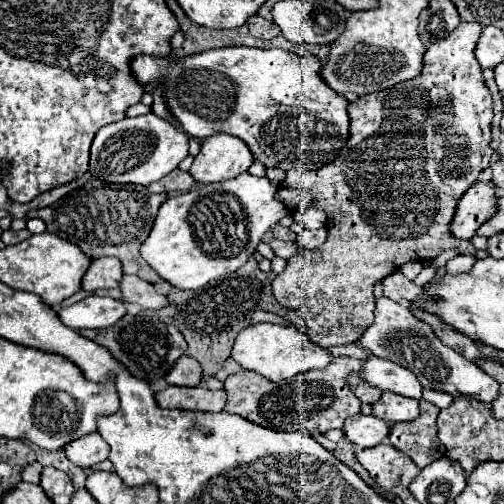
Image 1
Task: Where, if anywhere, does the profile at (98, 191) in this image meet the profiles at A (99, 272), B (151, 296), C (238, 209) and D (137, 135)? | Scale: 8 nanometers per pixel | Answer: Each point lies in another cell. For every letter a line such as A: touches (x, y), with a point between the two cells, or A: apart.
A: touches (114, 257)
B: touches (139, 277)
C: touches (145, 241)
D: touches (120, 183)

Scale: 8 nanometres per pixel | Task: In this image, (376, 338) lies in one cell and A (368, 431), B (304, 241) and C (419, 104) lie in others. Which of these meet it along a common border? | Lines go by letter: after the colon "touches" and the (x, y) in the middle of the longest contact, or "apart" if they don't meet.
A: apart
B: apart
C: touches (373, 319)

